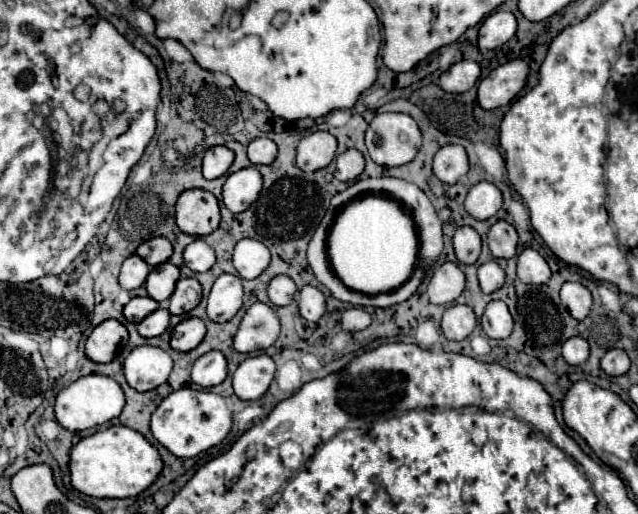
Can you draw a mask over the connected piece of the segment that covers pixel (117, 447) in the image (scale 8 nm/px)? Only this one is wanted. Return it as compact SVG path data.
M109 426L91 436L81 438L69 454L71 486L95 498L129 498L141 494L163 468L161 456L141 434L127 430L127 426Z

